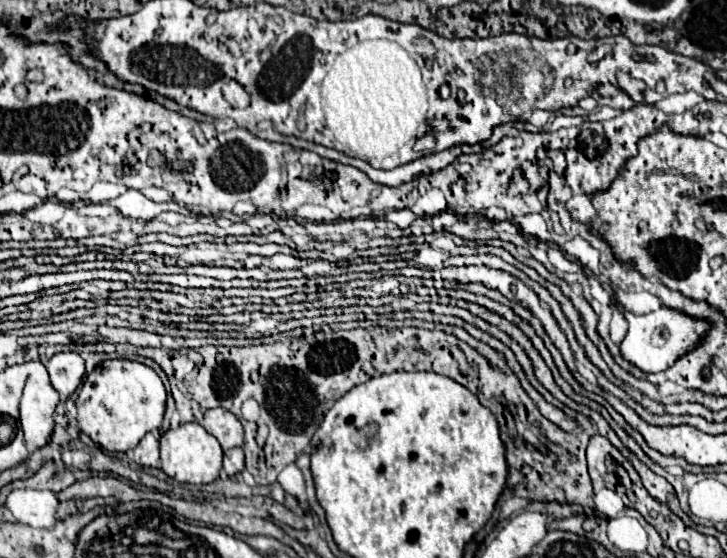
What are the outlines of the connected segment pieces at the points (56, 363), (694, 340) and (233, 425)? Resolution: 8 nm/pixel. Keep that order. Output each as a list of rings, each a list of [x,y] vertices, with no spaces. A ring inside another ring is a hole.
[[[78,352],[54,354],[48,362],[48,372],[52,386],[60,392],[62,400],[66,400],[84,378],[84,360]]]
[[[662,306],[656,312],[650,314],[632,314],[632,312],[624,312],[626,320],[628,320],[628,334],[620,344],[620,352],[626,360],[630,360],[634,366],[638,366],[644,372],[664,372],[668,370],[676,360],[680,360],[682,356],[694,352],[704,338],[710,332],[710,320],[706,318],[696,318],[690,316],[682,310],[672,310]]]
[[[212,408],[206,410],[200,424],[220,442],[220,446],[226,448],[234,448],[234,446],[242,446],[242,438],[244,438],[244,430],[240,420],[226,408]]]

